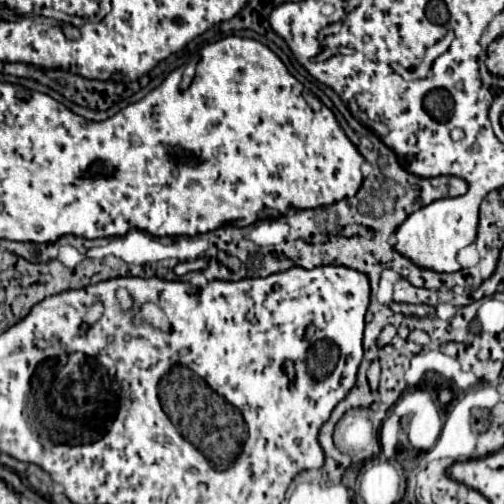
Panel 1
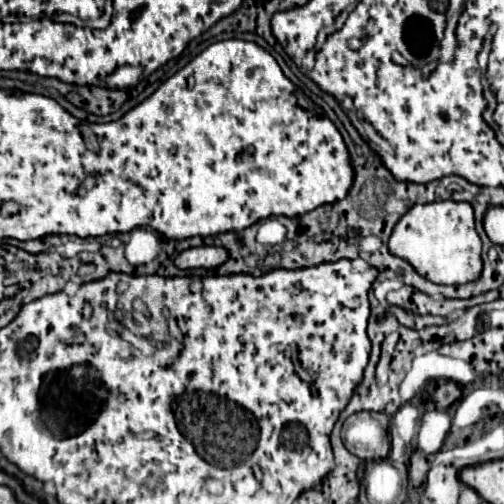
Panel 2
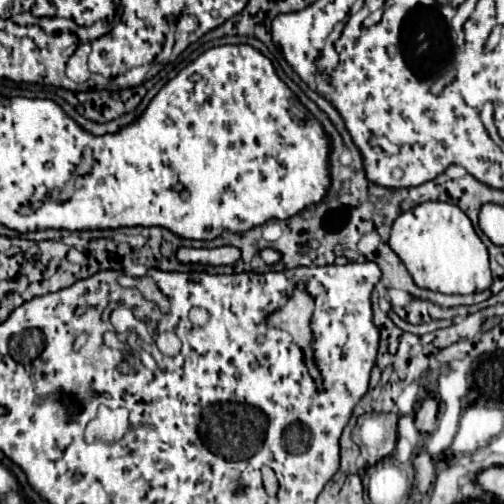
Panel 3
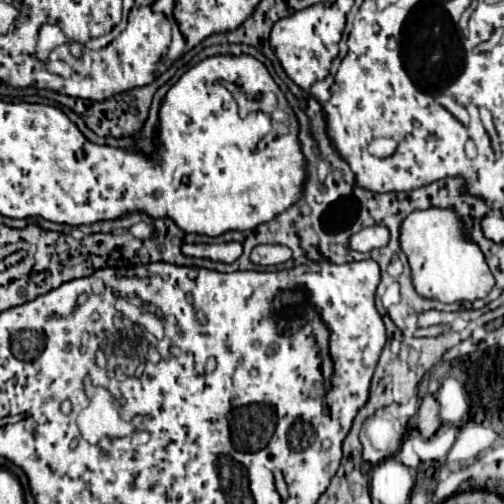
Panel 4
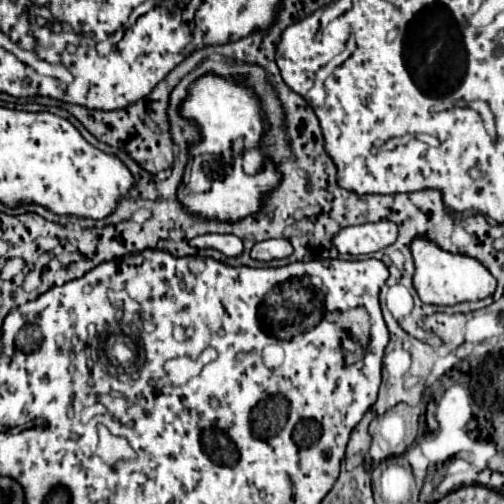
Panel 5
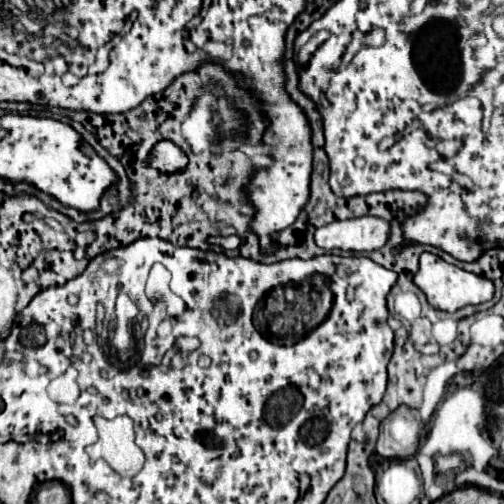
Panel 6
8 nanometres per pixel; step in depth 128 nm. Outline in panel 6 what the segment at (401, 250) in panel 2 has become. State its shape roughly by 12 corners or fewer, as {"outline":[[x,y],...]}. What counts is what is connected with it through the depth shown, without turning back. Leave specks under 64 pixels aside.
{"outline":[[420,254],[414,284],[456,312],[494,296],[492,280]]}

